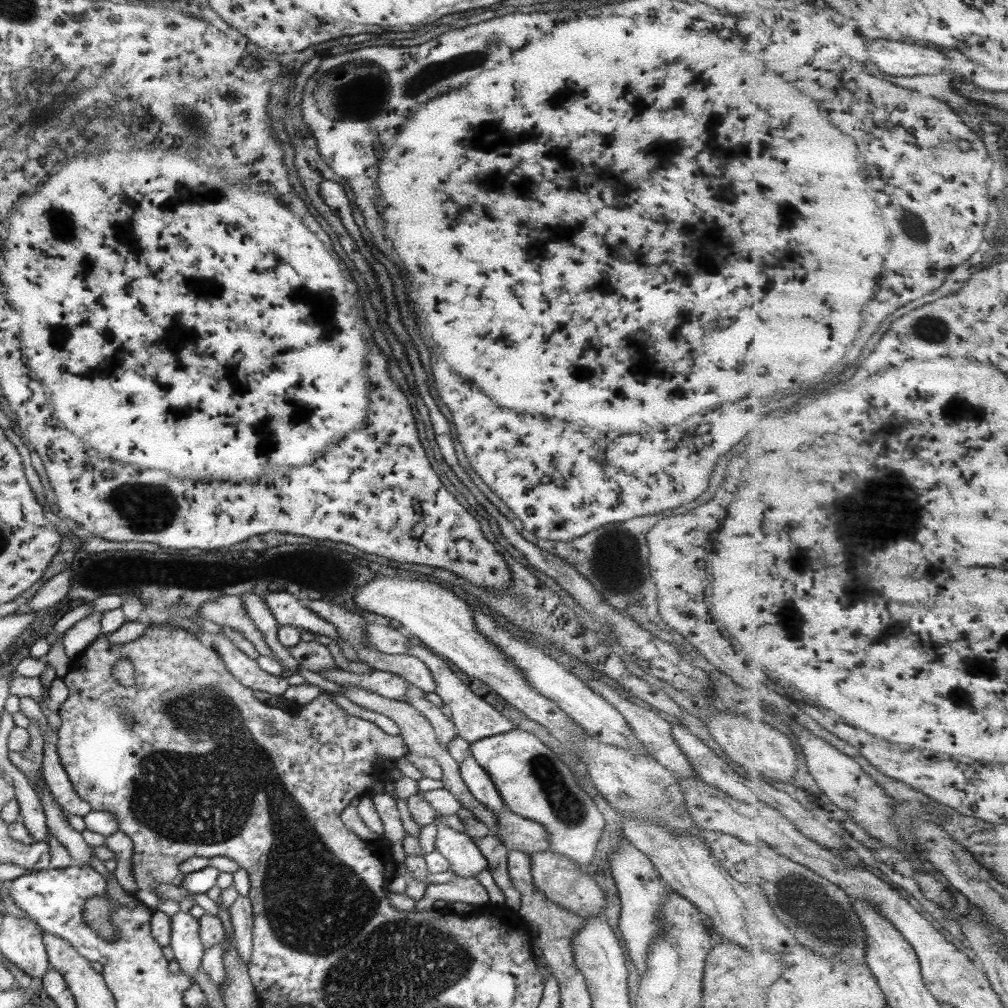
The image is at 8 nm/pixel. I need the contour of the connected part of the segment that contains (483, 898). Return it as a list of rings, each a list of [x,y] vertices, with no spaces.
[[[456,875],[449,883],[429,883],[425,887],[424,895],[414,902],[413,910],[429,910],[435,900],[444,900],[446,903],[459,901],[474,905],[476,908],[489,905],[487,893],[477,880]]]

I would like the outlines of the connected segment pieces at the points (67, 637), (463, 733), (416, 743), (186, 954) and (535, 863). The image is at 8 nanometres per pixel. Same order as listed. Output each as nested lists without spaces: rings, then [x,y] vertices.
[[[91,613],[63,633],[61,644],[63,644],[65,655],[69,661],[74,659],[77,654],[81,654],[92,640],[101,635],[101,614],[103,613]]]
[[[409,636],[408,649],[406,654],[417,658],[429,670],[429,674],[435,681],[434,693],[441,698],[442,703],[451,711],[452,724],[456,728],[456,734],[467,743],[473,743],[477,740],[487,739],[489,736],[495,736],[503,732],[509,732],[513,726],[507,718],[503,718],[497,709],[487,704],[481,697],[476,696],[465,686],[452,672],[450,666],[441,657],[435,655],[421,642]]]
[[[346,684],[346,686],[341,686],[344,691],[344,696],[347,697],[353,704],[360,706],[361,708],[371,710],[373,712],[377,712],[390,718],[395,722],[395,724],[399,727],[399,736],[403,740],[403,743],[406,745],[407,751],[410,752],[413,756],[428,756],[435,760],[435,762],[442,769],[442,775],[440,778],[440,782],[442,783],[442,788],[450,792],[458,801],[460,806],[466,808],[471,814],[479,821],[481,824],[484,824],[489,830],[490,834],[493,834],[496,838],[496,834],[494,834],[494,824],[495,824],[495,813],[491,812],[491,810],[487,809],[480,802],[477,802],[473,795],[466,789],[466,786],[462,783],[458,763],[453,760],[453,758],[447,753],[447,749],[443,748],[443,746],[439,745],[436,742],[435,738],[435,730],[432,726],[422,717],[419,712],[417,712],[412,706],[409,706],[404,700],[399,702],[395,700],[389,700],[387,698],[383,698],[374,692],[369,692],[368,690],[363,690],[362,688],[358,688],[358,686],[352,686],[352,684]]]
[[[179,911],[171,916],[170,925],[168,945],[173,951],[174,961],[179,964],[179,970],[195,982],[194,976],[199,970],[200,960],[205,951],[198,935],[198,920],[189,913]]]
[[[550,850],[533,853],[531,857],[531,874],[533,877],[533,886],[538,888],[538,891],[552,903],[558,904],[565,910],[575,910],[575,912],[585,912],[587,918],[591,915],[601,915],[604,912],[604,898],[601,889],[591,880],[591,877],[586,873],[585,868],[573,864],[564,856],[551,852]]]

